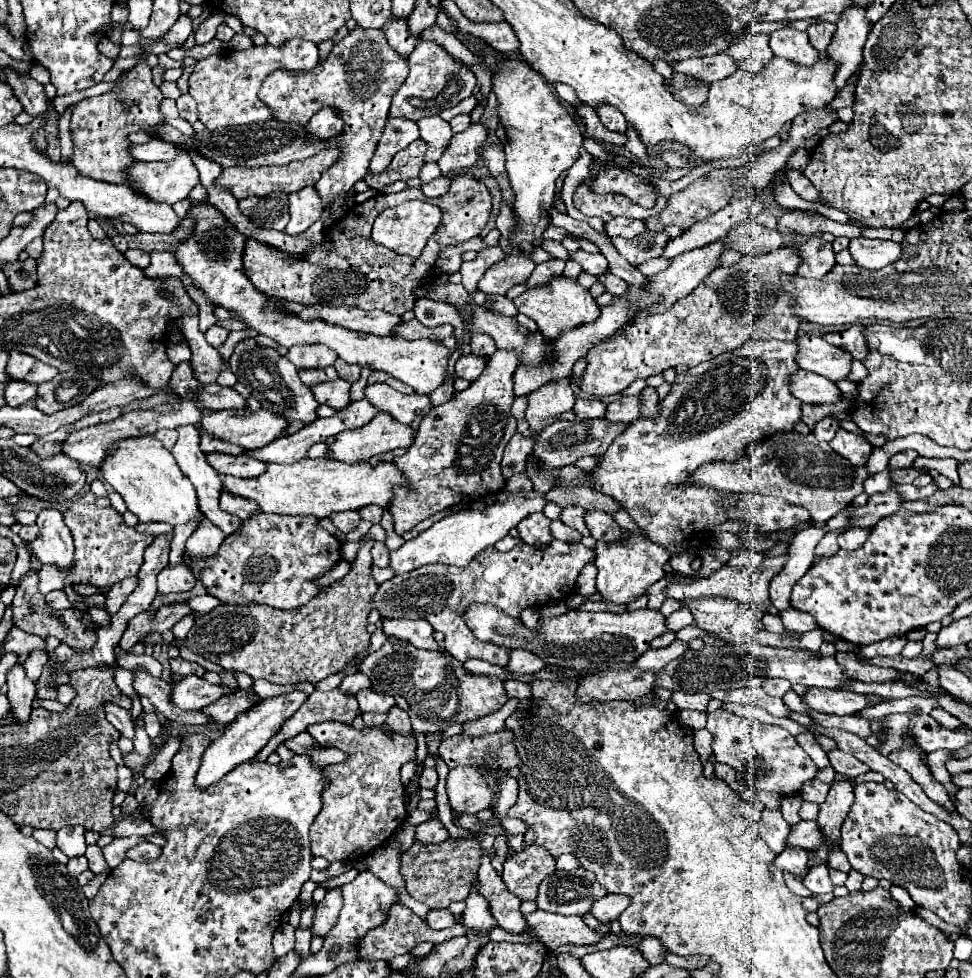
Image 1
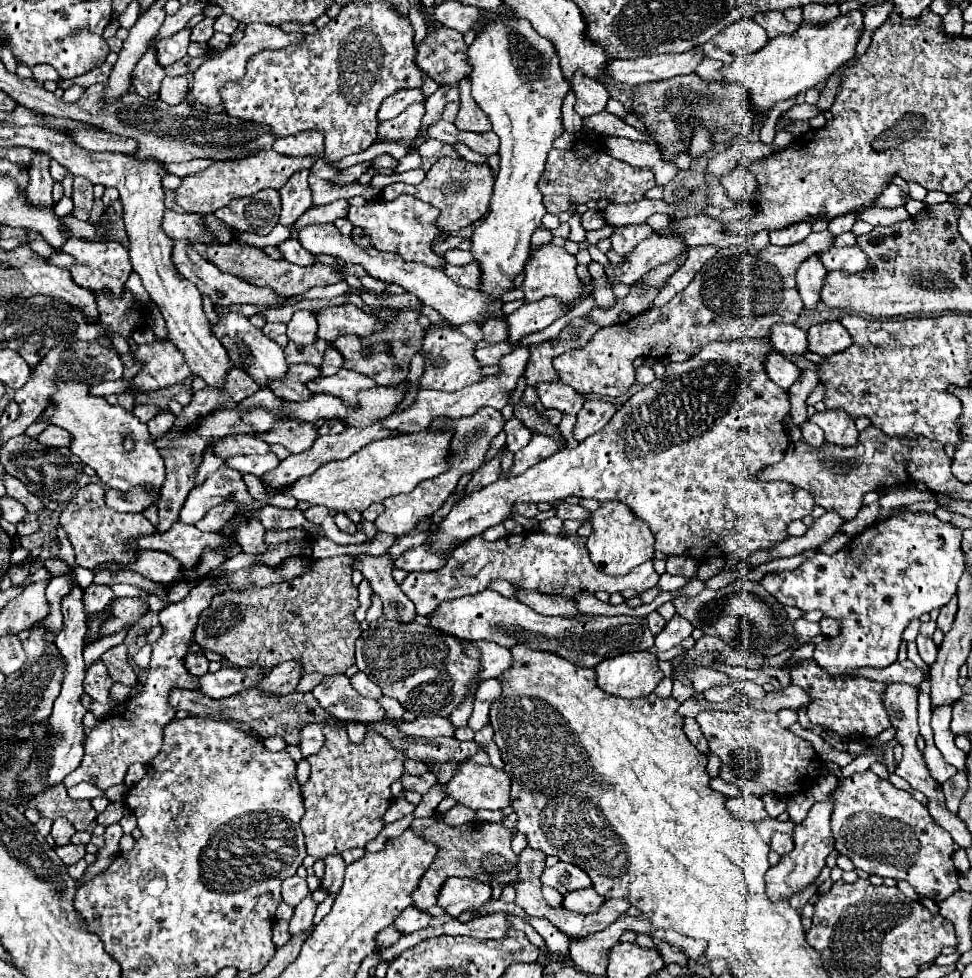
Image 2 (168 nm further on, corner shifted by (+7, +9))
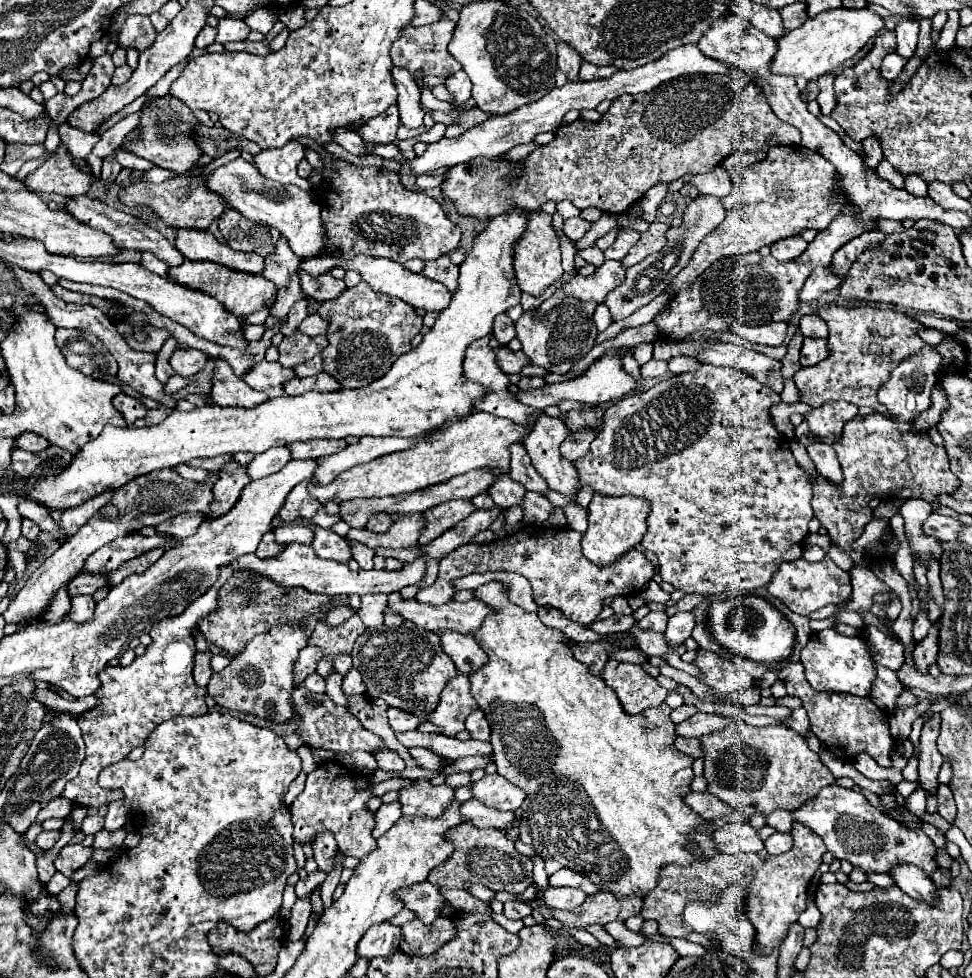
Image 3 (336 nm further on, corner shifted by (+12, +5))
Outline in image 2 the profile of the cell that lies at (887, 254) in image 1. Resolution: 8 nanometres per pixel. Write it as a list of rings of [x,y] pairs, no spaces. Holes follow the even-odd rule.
[[[857,243],[853,247],[843,247],[843,249],[831,247],[829,251],[825,251],[821,255],[821,261],[823,261],[823,265],[825,265],[827,271],[843,269],[843,271],[849,271],[849,273],[865,271],[867,265],[869,265],[867,253]]]

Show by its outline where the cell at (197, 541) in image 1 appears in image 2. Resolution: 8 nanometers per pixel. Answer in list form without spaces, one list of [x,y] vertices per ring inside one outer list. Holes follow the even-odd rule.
[[[233,503],[215,507],[215,509],[211,509],[203,519],[199,519],[199,521],[195,523],[195,527],[201,529],[201,531],[221,531],[221,527],[225,527],[225,523],[227,523],[235,513],[237,513],[237,507],[233,507]]]

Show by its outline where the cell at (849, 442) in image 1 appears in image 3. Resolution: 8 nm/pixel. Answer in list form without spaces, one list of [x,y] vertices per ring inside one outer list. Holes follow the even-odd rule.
[[[828,401],[804,415],[804,421],[796,427],[794,439],[804,447],[816,443],[818,439],[826,445],[832,445],[840,439],[842,427],[856,415],[856,405],[848,401]]]

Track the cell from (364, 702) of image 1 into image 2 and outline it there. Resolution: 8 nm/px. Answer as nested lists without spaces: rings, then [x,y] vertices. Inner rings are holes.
[[[361,671],[359,673],[355,673],[353,677],[351,677],[351,685],[359,691],[359,695],[363,695],[363,697],[369,697],[369,699],[379,699],[383,693],[381,693],[381,689],[369,679],[369,677],[365,677]]]

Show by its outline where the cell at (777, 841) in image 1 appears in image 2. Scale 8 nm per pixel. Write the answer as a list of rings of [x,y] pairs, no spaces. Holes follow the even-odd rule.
[[[753,795],[729,797],[729,799],[727,799],[727,805],[729,805],[729,811],[731,811],[737,819],[747,821],[747,823],[759,823],[759,821],[763,821],[763,819],[769,817],[769,813],[765,811],[763,799],[753,797]]]

